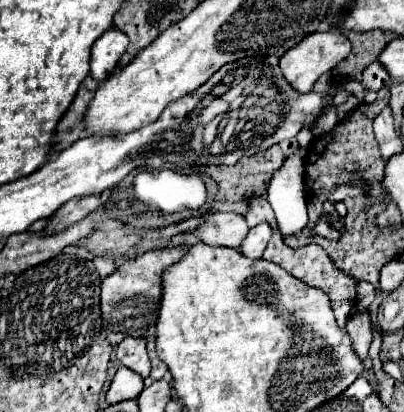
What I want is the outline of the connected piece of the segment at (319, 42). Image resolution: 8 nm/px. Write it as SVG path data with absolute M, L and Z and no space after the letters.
M337 29L325 31L325 33L315 33L315 37L307 37L307 41L303 41L303 45L295 45L295 49L291 49L291 53L285 53L279 59L279 67L287 79L287 83L297 91L297 93L309 93L313 89L313 85L317 83L317 79L331 71L339 61L343 61L351 51L351 43L347 41L347 37L343 37L343 33L339 33Z

